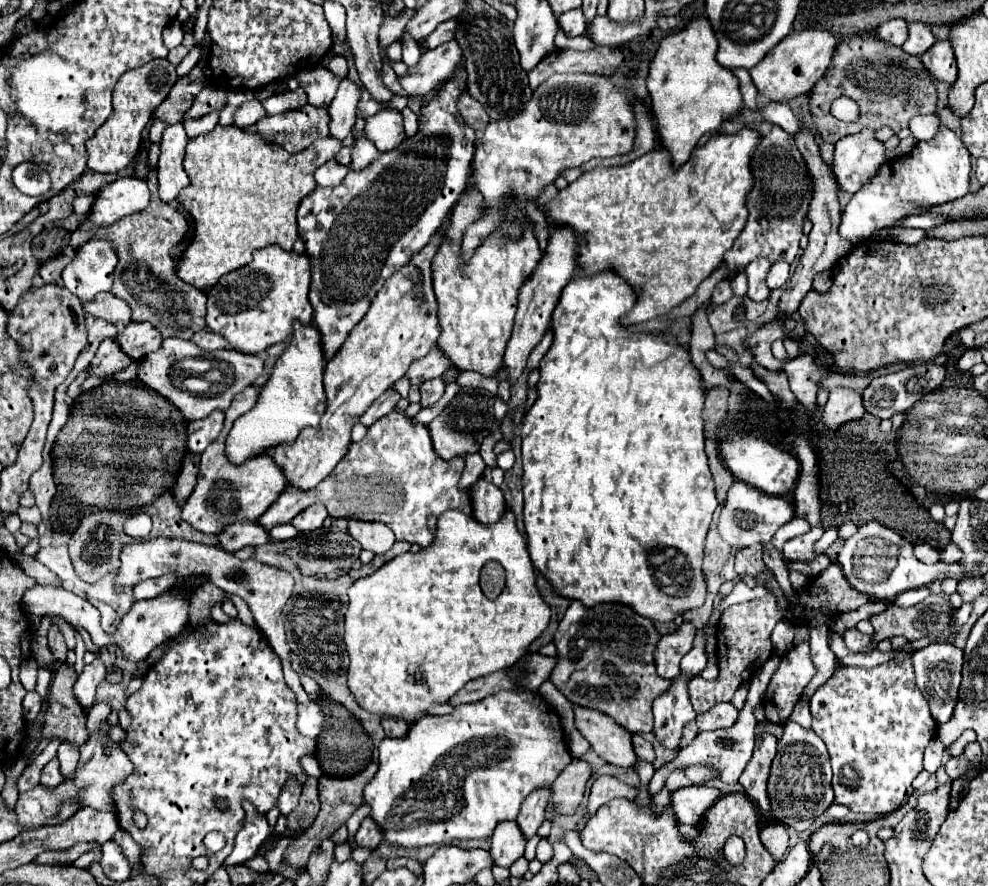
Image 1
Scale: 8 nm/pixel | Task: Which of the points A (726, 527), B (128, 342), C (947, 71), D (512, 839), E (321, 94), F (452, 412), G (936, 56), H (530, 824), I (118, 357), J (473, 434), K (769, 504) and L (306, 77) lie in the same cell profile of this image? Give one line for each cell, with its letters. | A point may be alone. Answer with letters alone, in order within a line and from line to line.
A K
B
C G
D
E L
F J
H
I

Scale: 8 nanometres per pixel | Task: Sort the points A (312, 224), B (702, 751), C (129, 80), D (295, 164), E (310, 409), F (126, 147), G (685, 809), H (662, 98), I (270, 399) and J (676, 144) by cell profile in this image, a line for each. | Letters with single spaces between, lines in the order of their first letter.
A
B
C F
D
E I
G
H J

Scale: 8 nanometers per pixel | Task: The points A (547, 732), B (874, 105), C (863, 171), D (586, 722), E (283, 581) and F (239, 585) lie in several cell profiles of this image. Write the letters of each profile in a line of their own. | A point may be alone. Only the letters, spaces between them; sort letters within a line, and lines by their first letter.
A
B
C
D
E F

